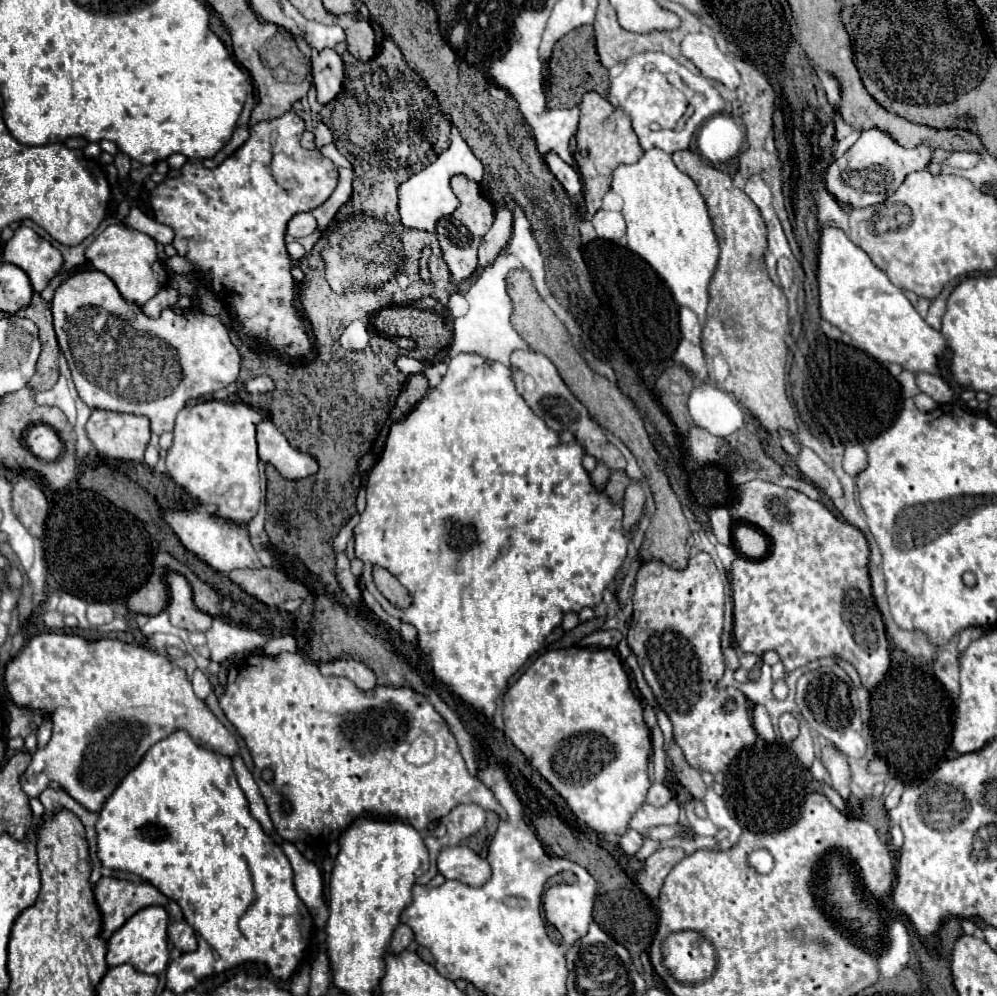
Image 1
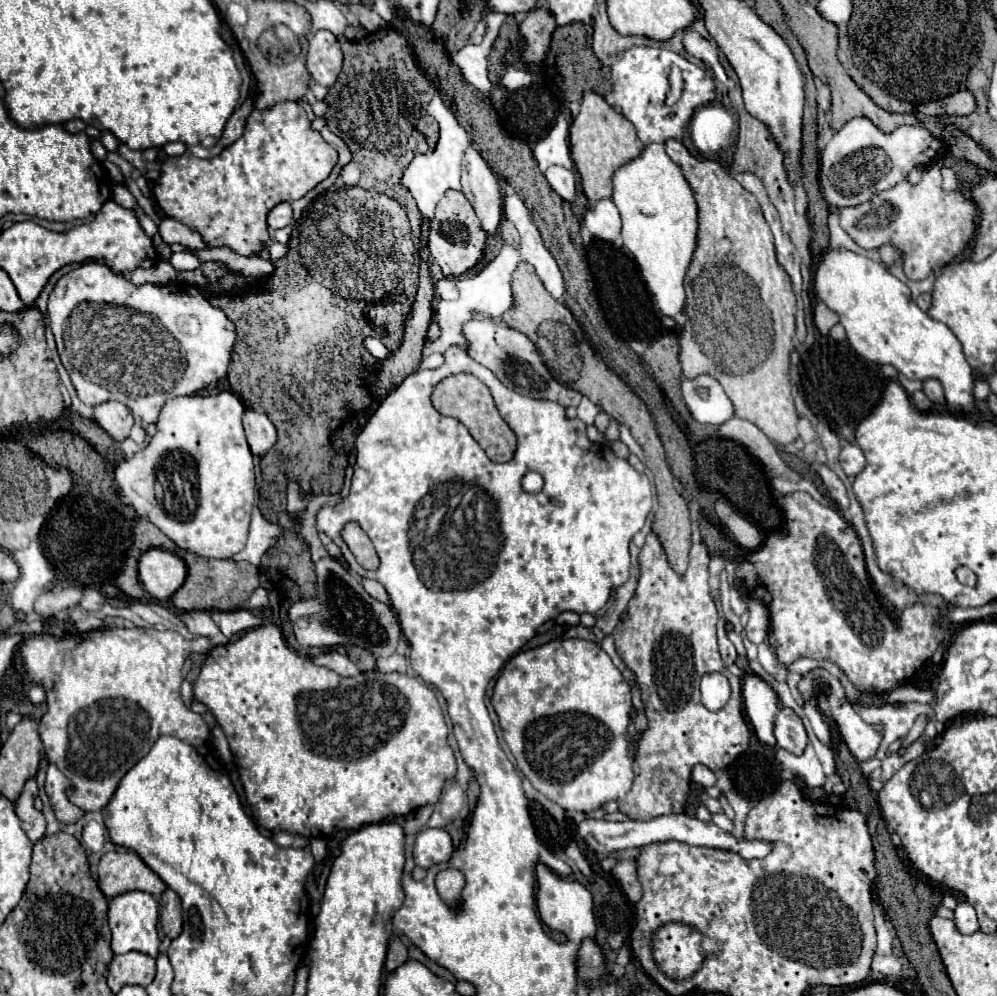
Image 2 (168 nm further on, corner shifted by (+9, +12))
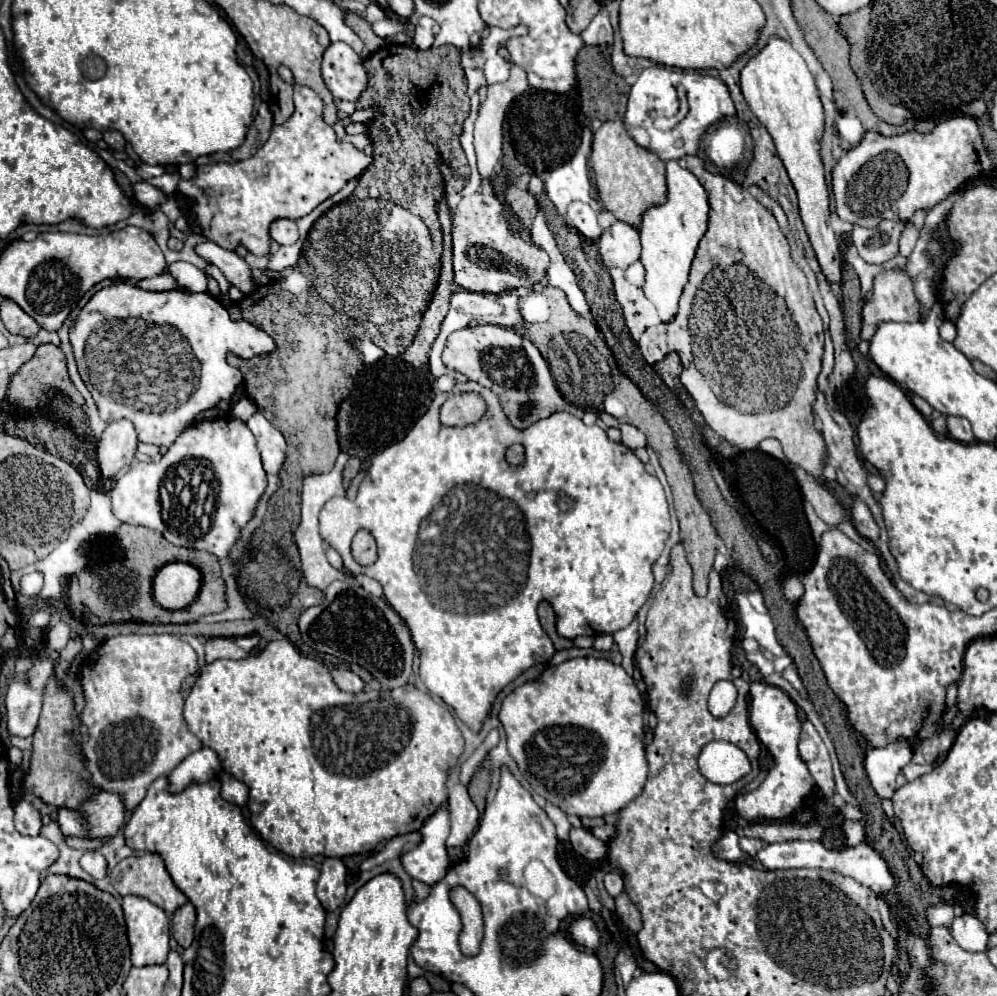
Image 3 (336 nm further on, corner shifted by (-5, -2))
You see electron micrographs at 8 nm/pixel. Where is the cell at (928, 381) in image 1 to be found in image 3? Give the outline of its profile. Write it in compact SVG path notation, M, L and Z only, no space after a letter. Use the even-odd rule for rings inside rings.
M948 416L946 418L948 422L948 432L952 438L960 440L960 442L974 442L974 434L972 434L972 428L970 428L970 422L966 418L960 418L960 416Z

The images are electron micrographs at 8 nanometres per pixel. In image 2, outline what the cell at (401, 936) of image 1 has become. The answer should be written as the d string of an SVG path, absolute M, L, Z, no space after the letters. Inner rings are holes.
M392 938L392 940L390 940L390 948L388 948L388 956L386 956L386 972L394 972L394 970L396 970L398 966L402 966L406 960L408 960L408 950L406 950L406 946L404 946L400 940Z

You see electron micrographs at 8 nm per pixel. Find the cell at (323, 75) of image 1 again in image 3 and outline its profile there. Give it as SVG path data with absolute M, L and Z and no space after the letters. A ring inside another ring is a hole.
M334 42L326 48L322 78L334 98L350 102L358 100L368 82L362 58L344 42Z

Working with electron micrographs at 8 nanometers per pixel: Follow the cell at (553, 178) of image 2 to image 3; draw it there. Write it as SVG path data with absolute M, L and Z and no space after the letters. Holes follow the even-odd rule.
M582 202L570 204L568 214L566 214L568 226L576 228L582 236L586 236L592 242L596 242L600 238L600 234L602 234L602 228L598 226L596 218L598 218L598 212L592 210L588 204L582 204Z

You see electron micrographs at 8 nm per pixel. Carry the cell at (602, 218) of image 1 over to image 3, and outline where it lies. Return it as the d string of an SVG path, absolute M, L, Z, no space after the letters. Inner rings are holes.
M616 220L598 240L598 252L606 266L628 268L640 258L640 236L638 230L626 222Z

